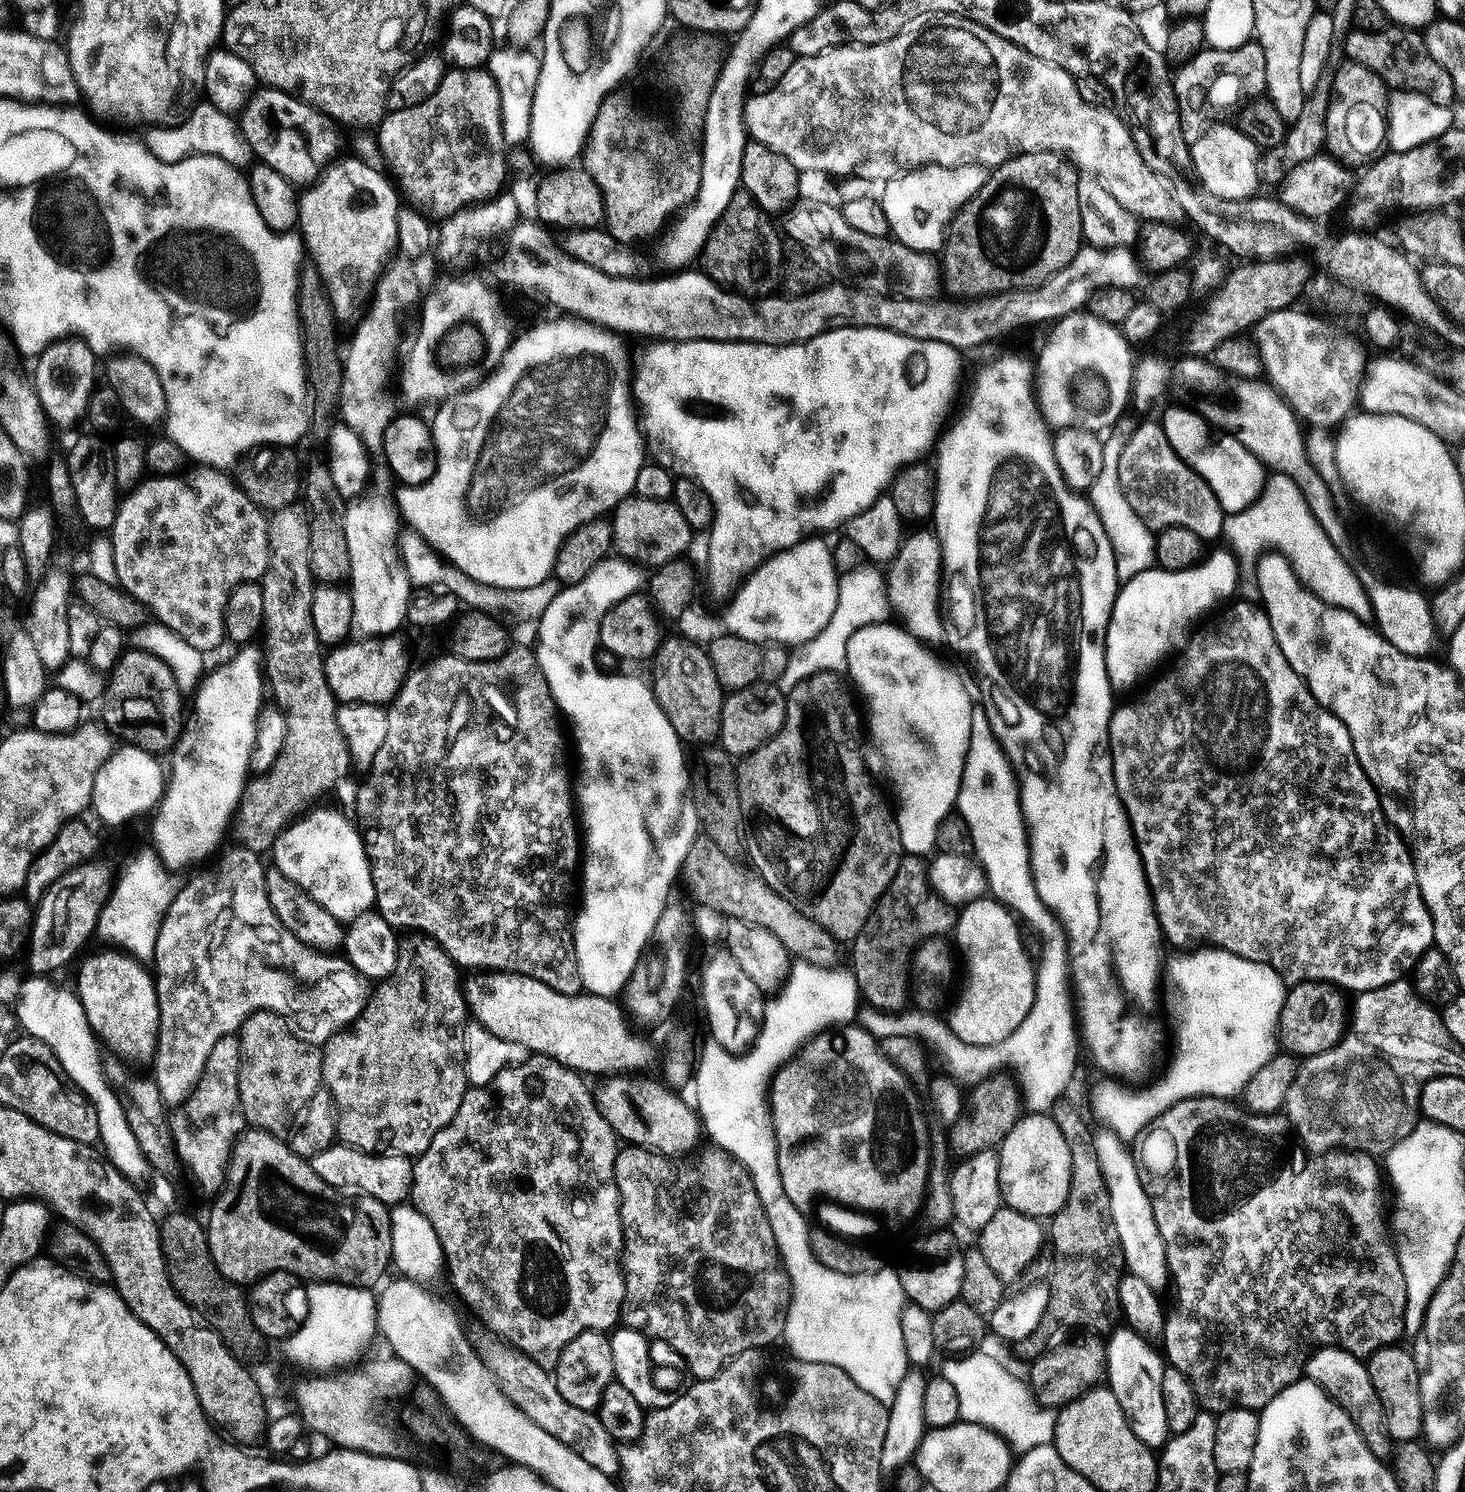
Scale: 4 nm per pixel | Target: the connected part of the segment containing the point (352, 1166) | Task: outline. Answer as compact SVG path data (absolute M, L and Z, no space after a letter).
M336 1142L331 1148L322 1150L322 1154L315 1156L310 1163L314 1174L318 1174L322 1182L341 1190L357 1188L360 1194L372 1196L387 1206L405 1203L412 1190L413 1161L407 1156L359 1152L356 1148Z

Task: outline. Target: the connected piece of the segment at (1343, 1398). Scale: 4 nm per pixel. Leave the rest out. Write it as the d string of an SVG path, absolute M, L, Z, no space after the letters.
M1320 1346L1304 1364L1303 1375L1318 1385L1337 1406L1354 1422L1362 1442L1370 1450L1370 1454L1380 1456L1380 1444L1393 1443L1392 1436L1386 1430L1386 1414L1382 1414L1382 1402L1378 1402L1378 1394L1374 1394L1374 1385L1370 1382L1368 1365L1361 1357L1351 1356L1346 1350L1331 1346Z

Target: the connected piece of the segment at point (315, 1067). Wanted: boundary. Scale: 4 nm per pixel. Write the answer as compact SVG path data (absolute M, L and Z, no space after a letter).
M262 1011L250 1014L244 1019L238 1035L240 1037L240 1105L244 1111L244 1119L251 1127L260 1128L264 1132L287 1133L297 1117L303 1113L310 1098L314 1098L314 1094L322 1086L321 1049L298 1038L289 1021L276 1012Z

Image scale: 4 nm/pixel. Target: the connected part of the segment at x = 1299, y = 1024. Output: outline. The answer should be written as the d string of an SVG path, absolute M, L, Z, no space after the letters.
M1307 980L1293 984L1284 993L1284 1005L1280 1011L1278 1040L1288 1052L1296 1056L1320 1056L1328 1052L1344 1036L1346 1017L1350 1004L1344 1001L1345 993L1325 980Z

